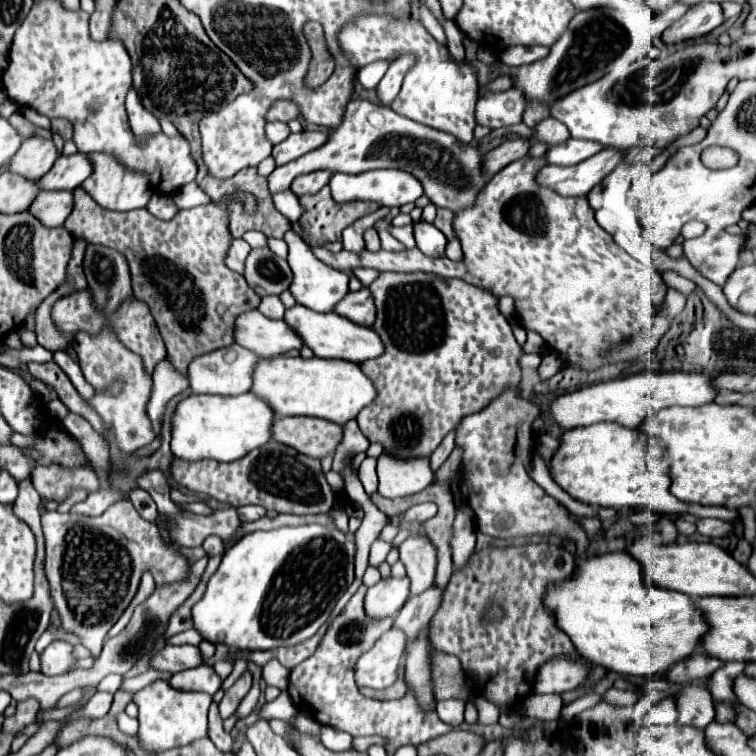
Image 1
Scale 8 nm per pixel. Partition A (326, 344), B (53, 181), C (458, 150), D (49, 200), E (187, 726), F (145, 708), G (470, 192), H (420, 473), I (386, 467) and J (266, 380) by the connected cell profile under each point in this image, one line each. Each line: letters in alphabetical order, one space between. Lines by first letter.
A
B
C G
D
E F
H I
J

